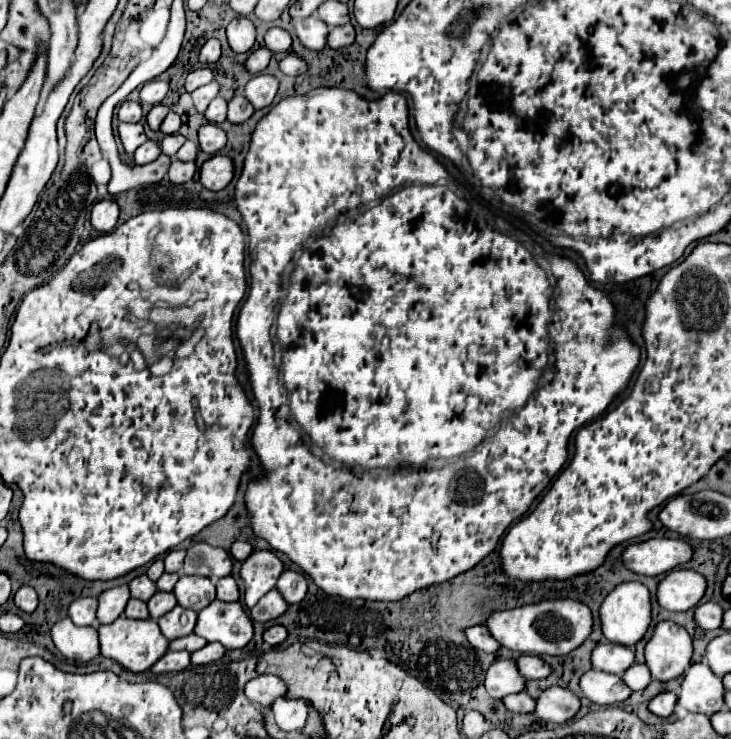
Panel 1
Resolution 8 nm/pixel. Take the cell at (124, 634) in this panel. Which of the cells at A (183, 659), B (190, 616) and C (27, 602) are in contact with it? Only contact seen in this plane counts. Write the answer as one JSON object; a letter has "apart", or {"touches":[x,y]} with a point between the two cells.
{"A":{"touches":[157,660]},"B":{"touches":[161,631]},"C":"apart"}

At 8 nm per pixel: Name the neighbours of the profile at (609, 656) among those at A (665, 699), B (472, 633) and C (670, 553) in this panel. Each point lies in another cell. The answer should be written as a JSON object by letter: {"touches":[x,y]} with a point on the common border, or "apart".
{"A":"apart","B":"apart","C":"apart"}

